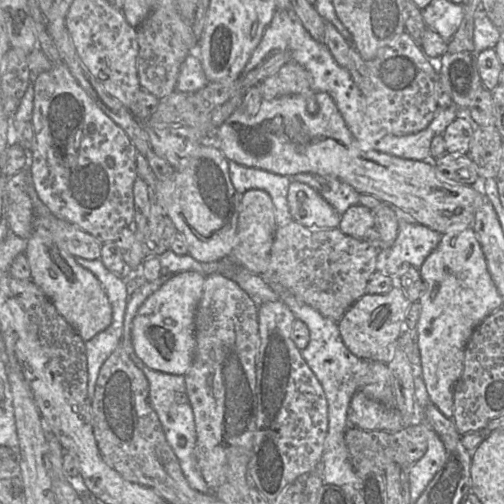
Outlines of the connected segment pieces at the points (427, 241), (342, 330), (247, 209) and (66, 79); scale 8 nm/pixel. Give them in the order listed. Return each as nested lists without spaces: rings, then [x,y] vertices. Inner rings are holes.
[[[399,208],[394,209],[399,220],[397,237],[391,247],[378,252],[376,260],[381,264],[379,272],[389,276],[396,275],[404,262],[419,270],[442,238],[441,233],[415,222]]]
[[[393,286],[384,294],[365,293],[337,322],[339,333],[348,350],[364,360],[373,360],[388,364],[398,346],[402,333],[402,321],[411,301],[400,287]]]
[[[250,189],[244,192],[239,202],[237,234],[231,253],[232,260],[238,266],[262,275],[269,265],[270,250],[276,229],[274,207],[269,194],[261,189]]]
[[[64,63],[54,64],[50,70],[40,73],[33,88],[31,124],[34,142],[28,151],[28,170],[39,199],[56,217],[77,225],[101,243],[114,241],[120,230],[133,227],[133,185],[138,177],[137,149],[124,130],[79,85]]]

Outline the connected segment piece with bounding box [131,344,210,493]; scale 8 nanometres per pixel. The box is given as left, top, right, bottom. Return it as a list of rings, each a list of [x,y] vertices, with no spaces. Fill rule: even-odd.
[[[133,344],[131,345],[136,357],[133,358],[137,364],[136,367],[143,372],[149,384],[149,403],[158,416],[167,443],[177,457],[186,481],[192,489],[198,492],[210,492],[210,489],[198,468],[197,459],[195,456],[196,428],[192,407],[189,402],[176,403],[174,401],[174,394],[176,392],[186,392],[184,376],[163,373],[148,368],[137,356]]]

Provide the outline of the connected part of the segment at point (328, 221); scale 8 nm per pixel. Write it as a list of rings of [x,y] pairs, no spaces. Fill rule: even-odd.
[[[291,181],[287,202],[294,221],[309,228],[336,228],[341,215],[312,187]]]

